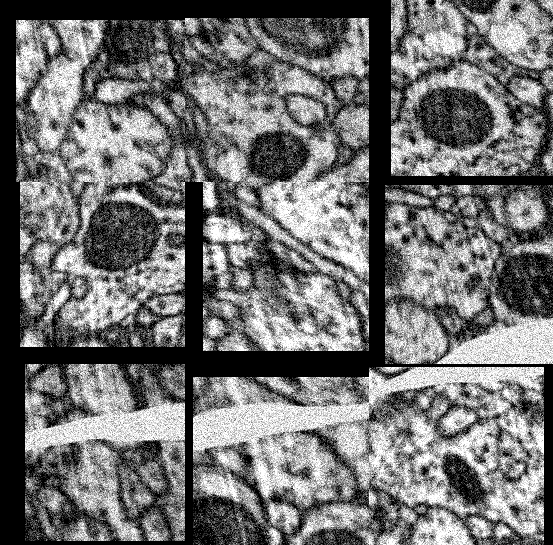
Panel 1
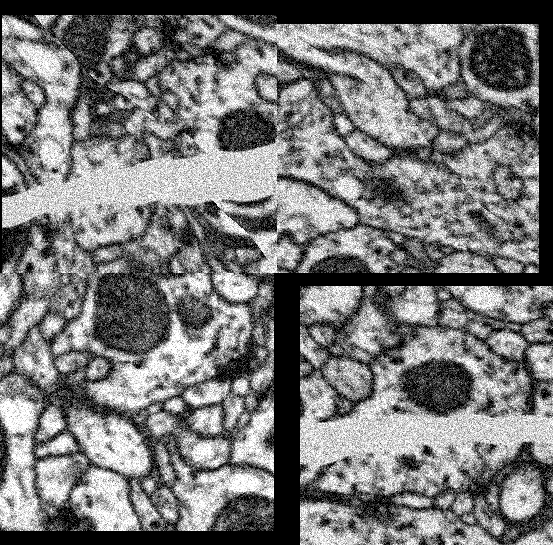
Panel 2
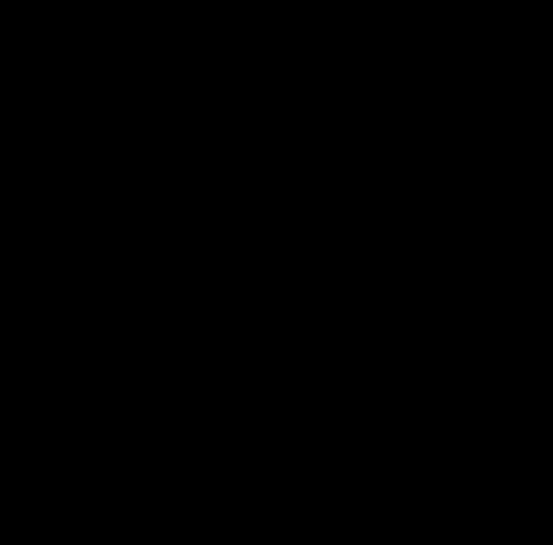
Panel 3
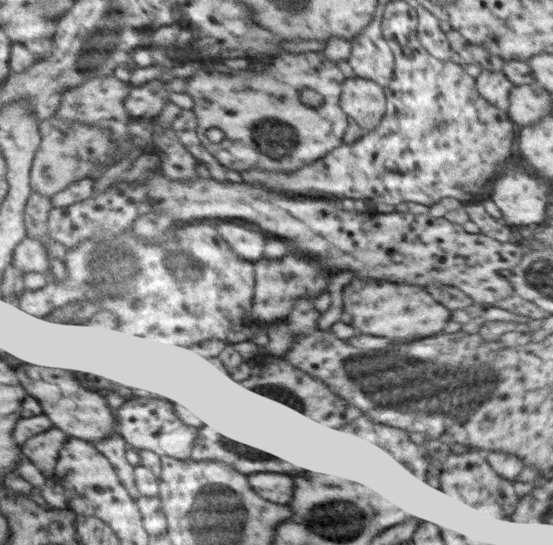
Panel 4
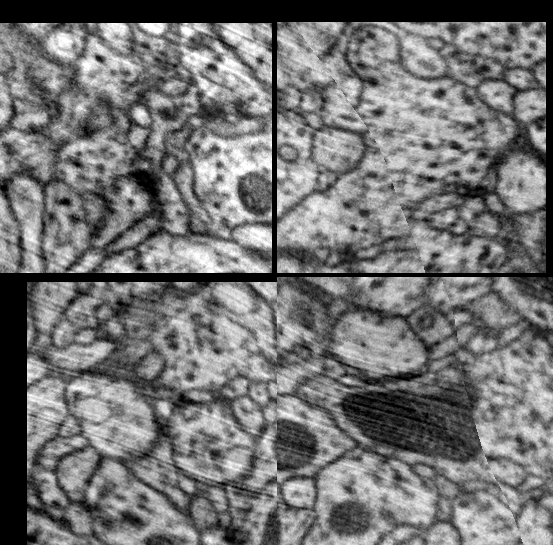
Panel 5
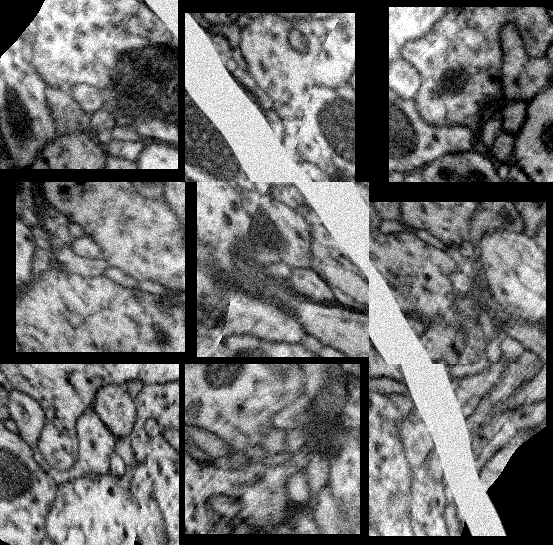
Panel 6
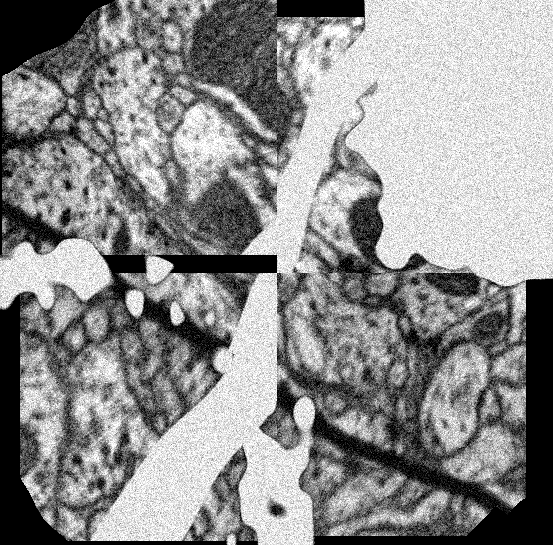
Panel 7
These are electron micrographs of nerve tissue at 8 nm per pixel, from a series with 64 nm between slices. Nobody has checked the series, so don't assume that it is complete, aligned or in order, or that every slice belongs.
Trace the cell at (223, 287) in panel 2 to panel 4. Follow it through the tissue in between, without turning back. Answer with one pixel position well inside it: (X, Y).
(250, 243)

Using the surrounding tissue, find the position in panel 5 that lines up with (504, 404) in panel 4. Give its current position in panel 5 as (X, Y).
(481, 417)

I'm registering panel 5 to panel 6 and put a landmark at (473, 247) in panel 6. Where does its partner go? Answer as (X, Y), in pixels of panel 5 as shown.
(160, 411)

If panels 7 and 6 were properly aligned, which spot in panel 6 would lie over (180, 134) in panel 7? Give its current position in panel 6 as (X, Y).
(169, 195)

